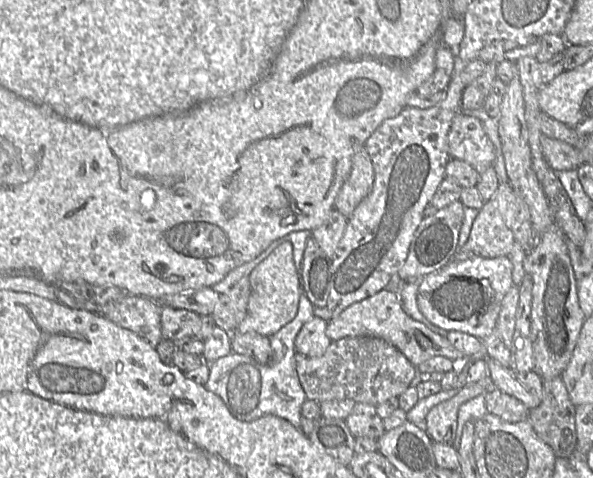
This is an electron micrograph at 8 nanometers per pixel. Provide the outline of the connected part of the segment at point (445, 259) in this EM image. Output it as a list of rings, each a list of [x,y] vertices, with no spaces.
[[[461,201],[452,202],[434,215],[424,216],[410,244],[406,261],[397,275],[404,281],[419,281],[451,262],[459,248],[458,239],[463,220],[464,205]]]

